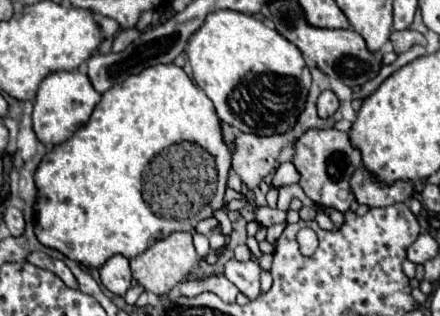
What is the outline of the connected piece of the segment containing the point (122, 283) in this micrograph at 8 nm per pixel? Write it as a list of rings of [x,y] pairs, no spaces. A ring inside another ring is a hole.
[[[122,255],[110,257],[102,269],[100,269],[100,281],[106,289],[110,289],[114,295],[126,295],[126,291],[132,285],[132,275],[128,267],[128,259]]]

